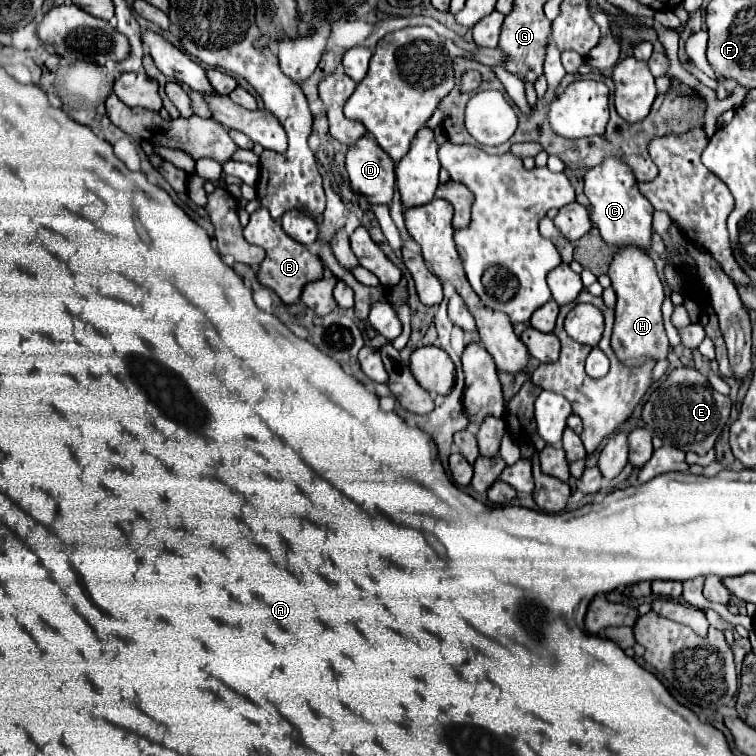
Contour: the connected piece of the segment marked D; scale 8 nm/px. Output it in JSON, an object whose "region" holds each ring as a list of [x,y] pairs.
{"region":[[[363,136],[349,148],[347,172],[353,192],[365,196],[369,204],[391,202],[395,192],[395,164],[371,136]]]}

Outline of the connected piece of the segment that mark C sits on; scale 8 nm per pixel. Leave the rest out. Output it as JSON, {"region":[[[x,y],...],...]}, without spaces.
{"region":[[[607,158],[601,166],[591,168],[585,174],[585,196],[591,204],[591,222],[599,230],[601,238],[615,248],[637,246],[641,250],[651,248],[651,218],[653,208],[637,188],[637,180],[619,158]]]}

